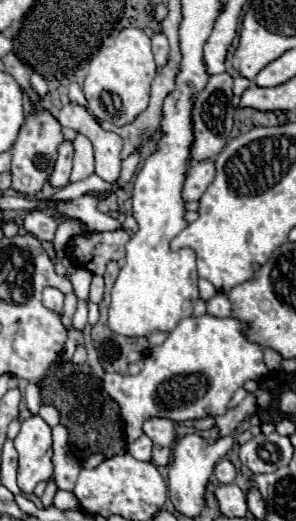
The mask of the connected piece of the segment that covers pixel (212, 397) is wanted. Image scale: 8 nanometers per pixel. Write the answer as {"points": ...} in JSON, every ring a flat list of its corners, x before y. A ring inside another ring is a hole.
{"points":[[205,313,203,317,181,319,169,337,151,349,139,375,103,373,103,387,119,403,127,443,133,443,141,437,143,419,151,415,171,421,223,415,233,393,243,387,247,379,259,381,267,373,263,349,247,339,247,325,241,319,221,319]]}

